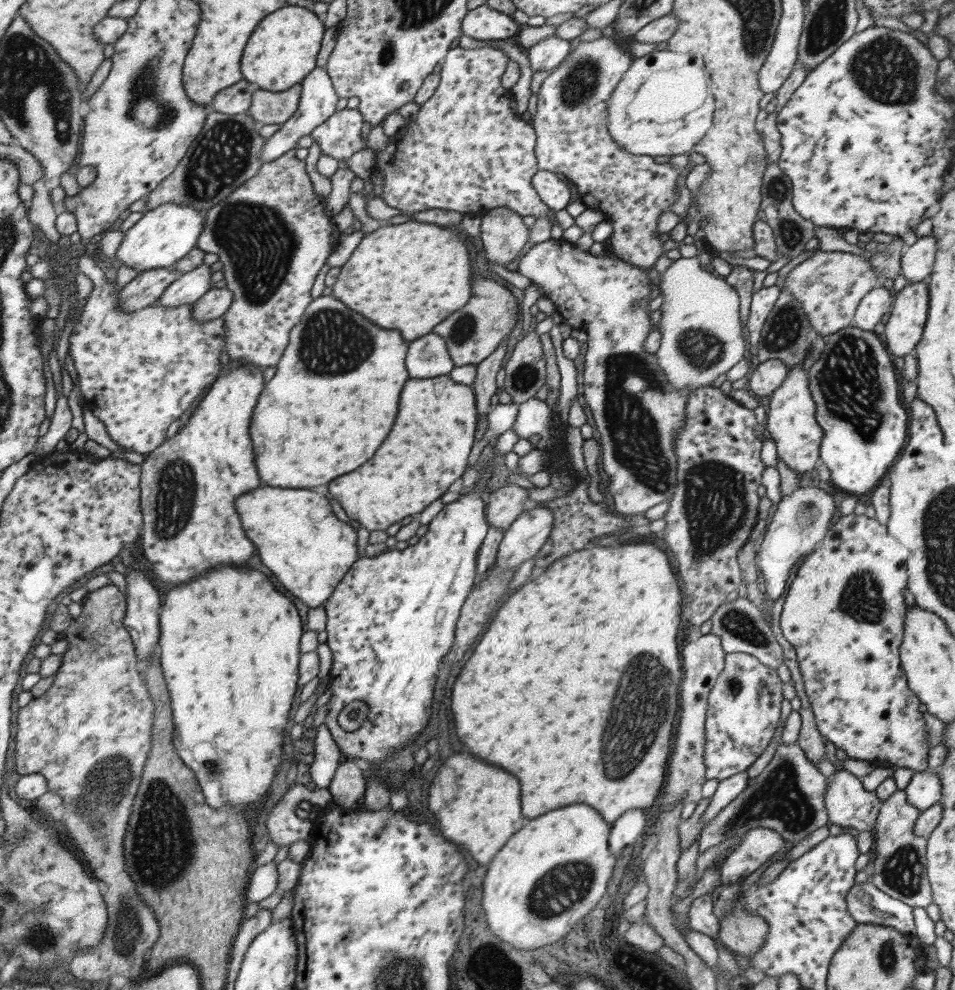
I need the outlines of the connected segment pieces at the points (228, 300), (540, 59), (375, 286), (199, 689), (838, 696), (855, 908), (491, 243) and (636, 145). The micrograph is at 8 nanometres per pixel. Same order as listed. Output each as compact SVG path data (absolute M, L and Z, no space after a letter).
M212 286L202 298L198 299L192 310L192 318L198 323L222 317L232 305L232 291L227 287L217 288Z
M551 34L528 48L528 60L533 71L554 70L568 55L570 41Z
M412 220L396 226L383 223L378 230L362 239L348 262L341 266L342 270L332 285L331 296L344 302L348 308L356 310L380 328L400 330L402 338L408 343L426 336L432 333L440 322L444 322L448 314L454 314L456 310L464 308L468 304L468 299L472 298L472 261L468 258L468 250L460 239L462 238L454 228L438 224Z
M220 568L220 570L208 570L208 574L200 574L200 578L194 578L192 582L184 586L172 588L168 592L166 606L161 605L159 612L160 636L158 650L159 661L162 664L162 672L172 698L172 714L174 724L173 745L176 747L179 757L184 764L196 774L198 786L200 786L206 803L214 810L222 810L225 806L241 809L248 804L258 805L263 801L262 796L270 791L276 767L283 760L282 742L286 724L288 724L288 714L294 704L294 694L296 694L299 677L299 660L301 657L300 639L305 632L304 622L302 622L297 608L294 608L292 600L288 600L284 594L280 594L270 578L258 570L248 570L248 568Z
M855 513L841 516L832 524L826 536L818 546L801 562L796 577L792 580L790 588L784 598L781 613L780 628L784 638L795 648L797 663L802 675L806 694L808 695L811 709L821 736L825 736L835 747L846 752L850 759L879 762L881 765L892 763L895 768L905 766L915 772L929 770L927 763L928 747L924 740L926 737L924 713L920 712L920 699L907 685L907 676L901 667L899 648L904 638L904 621L907 605L904 603L904 589L907 588L908 575L906 559L909 550L902 546L887 531L887 525L878 522L874 517L856 515Z
M870 879L865 883L854 883L854 886L852 886L852 888L846 893L845 899L850 917L852 917L857 923L884 925L895 928L903 935L914 935L915 922L914 916L912 916L912 907L888 896L888 894L882 892L874 883L872 883Z
M504 206L496 207L482 217L480 238L486 258L505 267L527 244L529 228L521 214Z
M654 50L640 58L634 58L628 70L616 85L608 101L608 132L624 150L642 156L680 156L689 154L712 126L715 96L711 90L711 76L703 58L696 53L672 50Z

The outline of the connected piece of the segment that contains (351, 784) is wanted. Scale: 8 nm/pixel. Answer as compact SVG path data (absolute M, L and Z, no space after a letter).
M344 759L336 769L336 774L330 782L330 794L333 802L344 807L358 807L364 802L365 794L364 774L354 760Z

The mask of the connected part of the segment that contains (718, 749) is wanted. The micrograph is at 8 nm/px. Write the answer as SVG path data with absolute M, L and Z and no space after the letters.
M733 652L725 655L725 667L718 675L715 685L709 694L707 715L705 718L705 753L706 780L724 780L738 772L744 772L758 760L770 742L779 725L780 705L783 682L776 669L766 666L757 658L744 652Z

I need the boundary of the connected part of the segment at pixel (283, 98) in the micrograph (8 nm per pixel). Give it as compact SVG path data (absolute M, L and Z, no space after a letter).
M301 83L283 92L256 90L248 114L264 125L281 126L298 110L301 90Z

